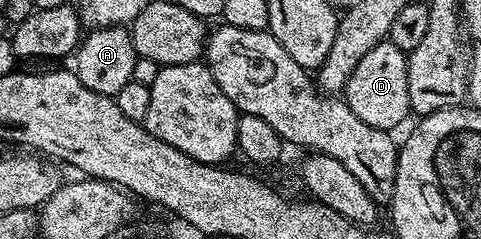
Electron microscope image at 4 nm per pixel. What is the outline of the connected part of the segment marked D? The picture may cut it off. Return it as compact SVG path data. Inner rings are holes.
M383 40L372 48L350 75L342 98L351 111L370 127L395 131L407 117L410 117L410 91L406 88L406 67L408 58L390 40Z

